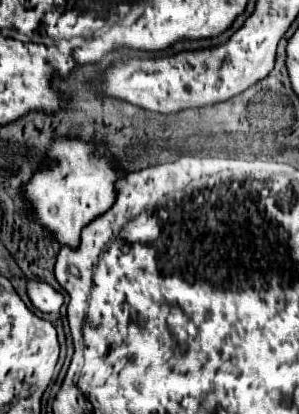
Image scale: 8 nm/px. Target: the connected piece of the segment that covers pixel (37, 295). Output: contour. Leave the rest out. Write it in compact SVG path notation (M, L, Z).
M29 281L27 293L41 313L57 313L63 305L63 295L45 281Z

